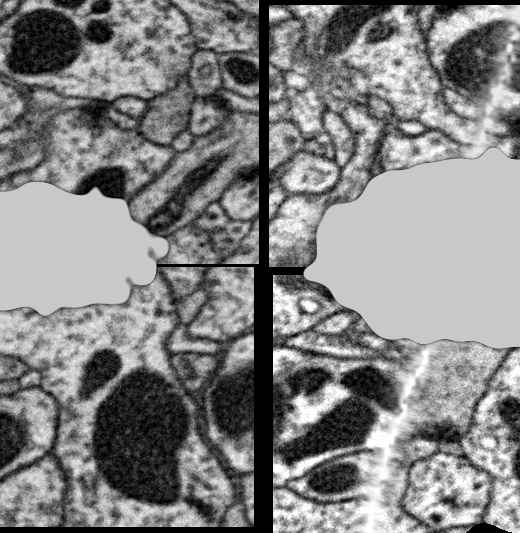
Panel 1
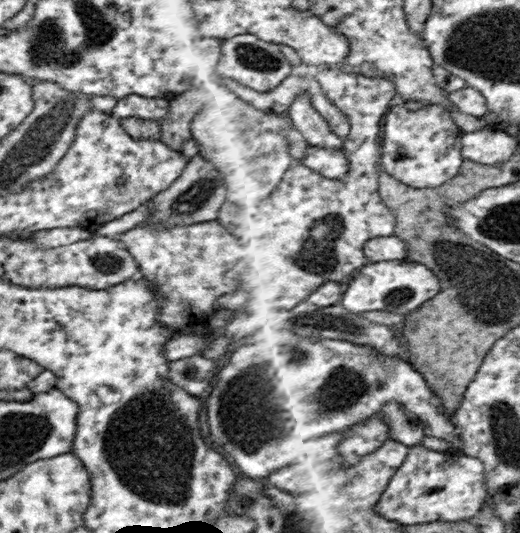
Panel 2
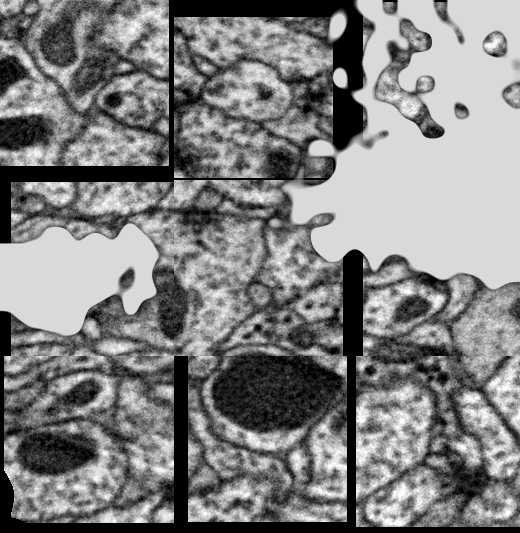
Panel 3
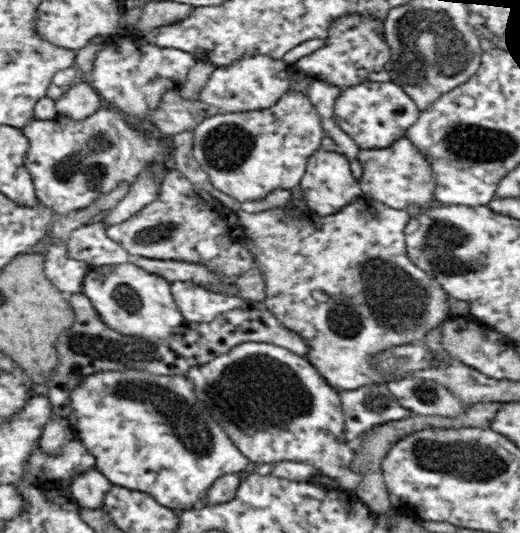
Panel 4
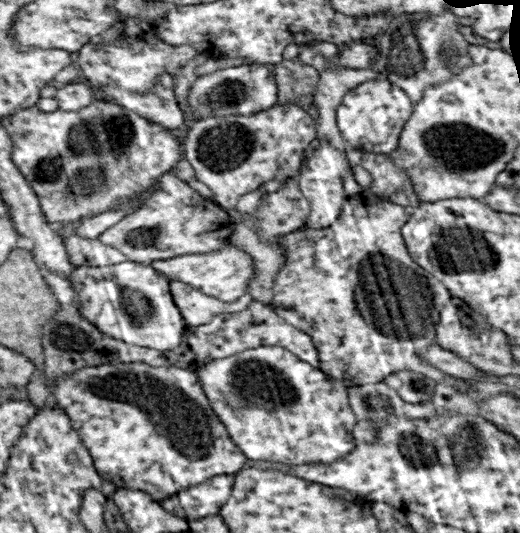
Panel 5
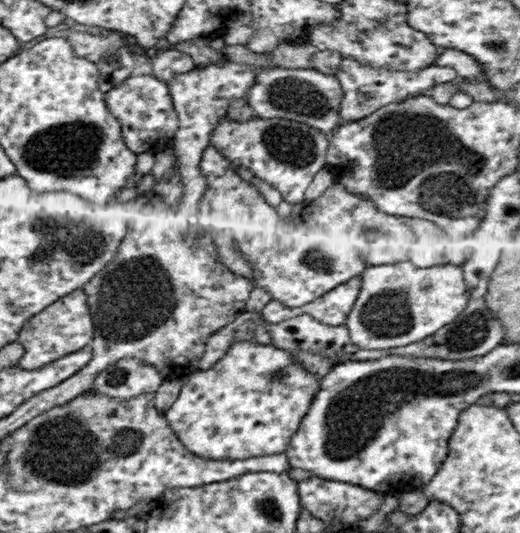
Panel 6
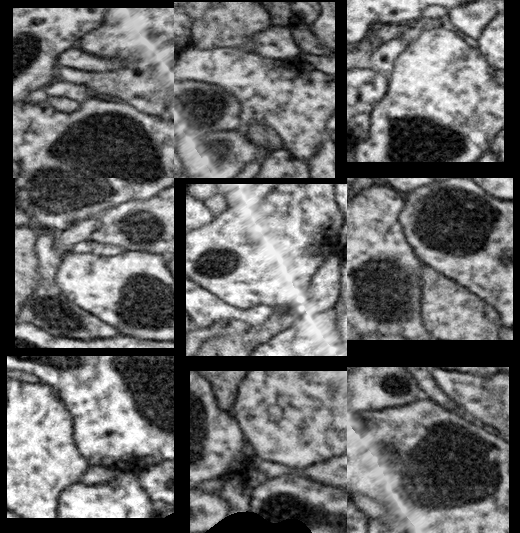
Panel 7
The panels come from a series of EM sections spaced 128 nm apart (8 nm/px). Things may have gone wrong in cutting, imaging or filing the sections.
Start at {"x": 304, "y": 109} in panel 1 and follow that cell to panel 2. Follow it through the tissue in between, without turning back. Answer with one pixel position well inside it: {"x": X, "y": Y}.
{"x": 313, "y": 128}

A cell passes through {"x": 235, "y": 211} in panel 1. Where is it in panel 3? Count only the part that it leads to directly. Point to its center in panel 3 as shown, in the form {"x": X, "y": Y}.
{"x": 239, "y": 170}

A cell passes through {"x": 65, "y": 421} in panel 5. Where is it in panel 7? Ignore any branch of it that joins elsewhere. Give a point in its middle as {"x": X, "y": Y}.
{"x": 31, "y": 456}

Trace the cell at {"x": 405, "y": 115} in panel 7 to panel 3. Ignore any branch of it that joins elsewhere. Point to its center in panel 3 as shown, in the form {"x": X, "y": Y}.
{"x": 2, "y": 103}

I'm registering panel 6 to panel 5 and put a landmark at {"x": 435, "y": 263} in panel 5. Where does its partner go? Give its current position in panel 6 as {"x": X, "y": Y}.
{"x": 91, "y": 264}

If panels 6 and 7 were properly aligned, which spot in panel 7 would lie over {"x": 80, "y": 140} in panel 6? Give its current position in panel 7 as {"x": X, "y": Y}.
{"x": 419, "y": 131}

